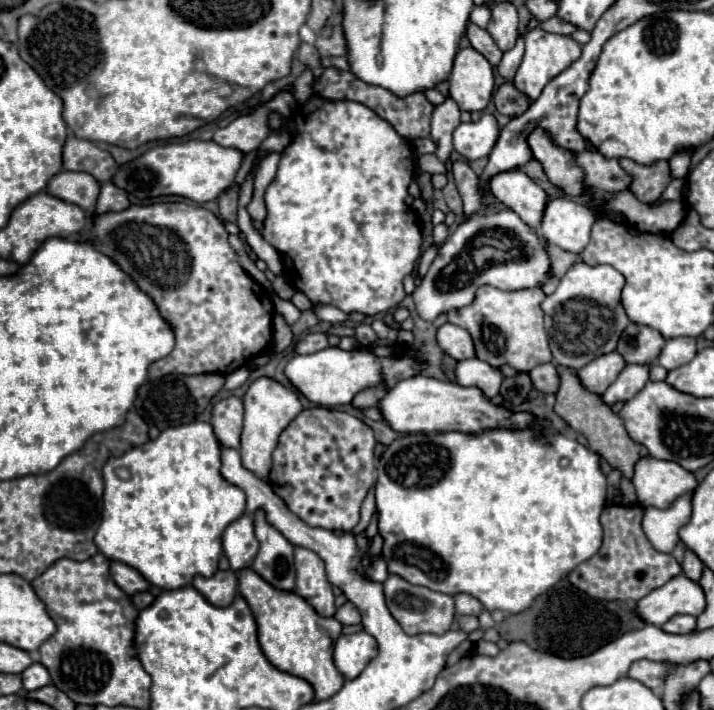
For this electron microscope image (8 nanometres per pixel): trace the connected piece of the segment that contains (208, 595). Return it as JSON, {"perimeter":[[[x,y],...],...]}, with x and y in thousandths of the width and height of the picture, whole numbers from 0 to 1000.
{"perimeter":[[[328,803],[303,806],[294,814],[275,811],[269,825],[300,854],[322,854],[333,834],[333,811]]]}

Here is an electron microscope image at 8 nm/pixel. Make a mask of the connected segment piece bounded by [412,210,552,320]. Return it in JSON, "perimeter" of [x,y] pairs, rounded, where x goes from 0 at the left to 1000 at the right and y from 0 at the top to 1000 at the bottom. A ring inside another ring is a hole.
{"perimeter":[[[706,296],[697,301],[675,301],[647,313],[639,327],[627,332],[602,372],[602,380],[583,403],[577,420],[585,445],[591,451],[608,451],[619,439],[658,428],[667,406],[675,400],[686,400],[700,408],[731,408],[759,403],[770,383],[773,377],[759,335],[754,335],[751,327],[720,299]]]}

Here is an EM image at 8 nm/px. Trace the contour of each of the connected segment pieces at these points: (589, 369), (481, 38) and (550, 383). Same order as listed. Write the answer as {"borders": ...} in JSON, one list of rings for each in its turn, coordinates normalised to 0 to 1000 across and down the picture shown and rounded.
{"borders":[[[[854,496],[849,501],[838,501],[826,513],[807,521],[807,530],[824,552],[843,555],[863,535],[874,515],[877,510],[871,507],[871,501],[866,501],[866,496]]],[[[658,31],[658,34],[655,34],[655,42],[653,42],[653,51],[658,54],[658,62],[661,62],[672,76],[678,76],[681,85],[683,85],[689,93],[697,93],[697,90],[700,90],[703,73],[700,73],[700,68],[692,62],[689,51],[686,51],[681,42],[675,42],[672,37],[667,37],[667,34]]],[[[765,510],[765,513],[754,513],[745,524],[742,532],[748,535],[748,546],[756,552],[768,552],[776,555],[784,546],[784,527],[776,510]]]]}

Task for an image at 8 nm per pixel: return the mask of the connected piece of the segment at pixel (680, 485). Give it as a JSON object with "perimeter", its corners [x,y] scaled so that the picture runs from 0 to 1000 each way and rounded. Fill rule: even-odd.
{"perimeter":[[[913,642],[888,659],[885,679],[896,710],[916,710],[919,715],[938,710],[938,704],[944,704],[944,699],[955,699],[955,693],[969,693],[978,682],[969,665],[961,665],[944,651],[916,648]]]}

